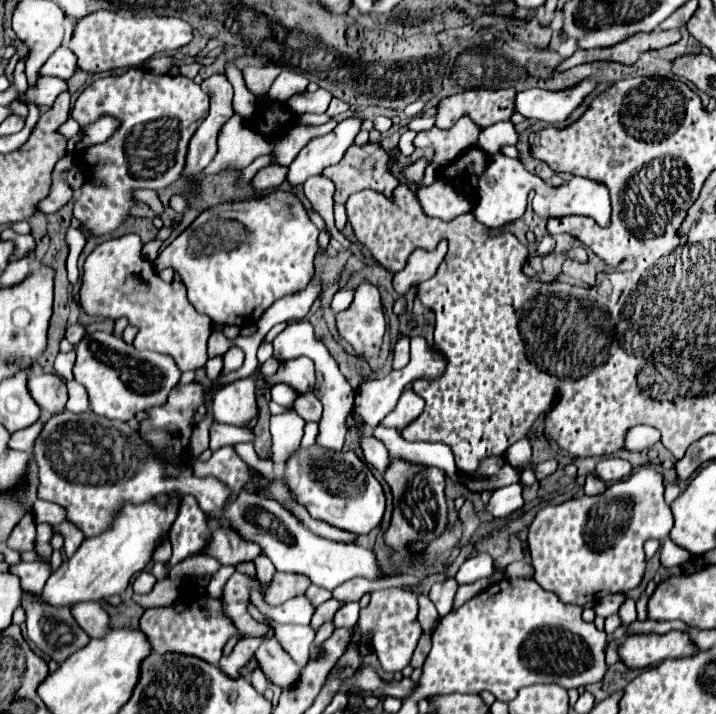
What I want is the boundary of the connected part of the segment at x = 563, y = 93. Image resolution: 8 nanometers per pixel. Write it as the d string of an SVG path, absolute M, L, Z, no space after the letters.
M586 78L564 90L522 90L516 94L516 112L546 124L562 124L584 102L584 98L596 90L596 86L598 78Z

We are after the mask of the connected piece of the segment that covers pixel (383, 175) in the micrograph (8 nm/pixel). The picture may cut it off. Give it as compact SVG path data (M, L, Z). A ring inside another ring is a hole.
M380 144L350 146L348 152L344 154L344 158L338 164L328 166L322 172L326 178L330 178L336 184L336 194L334 194L336 204L344 204L354 192L360 192L360 190L366 190L366 188L372 188L372 190L392 198L394 188L398 186L398 178L388 170L388 160L390 160L390 156L388 156L386 150L382 150Z

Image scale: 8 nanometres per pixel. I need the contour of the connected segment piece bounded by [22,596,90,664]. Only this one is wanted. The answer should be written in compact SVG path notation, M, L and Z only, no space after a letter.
M24 596L22 606L26 610L26 628L28 638L54 662L62 664L68 656L72 656L76 650L84 648L90 642L90 636L78 626L78 622L72 618L68 608L54 608L40 600L32 600L30 596Z

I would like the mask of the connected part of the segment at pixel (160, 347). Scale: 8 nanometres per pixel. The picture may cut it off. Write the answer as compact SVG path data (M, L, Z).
M126 234L98 244L84 260L84 274L80 286L80 306L90 316L108 320L128 318L130 326L138 328L136 350L150 350L170 354L182 372L206 364L206 342L210 336L210 318L196 312L188 302L180 278L164 282L154 264L142 258L142 238Z

